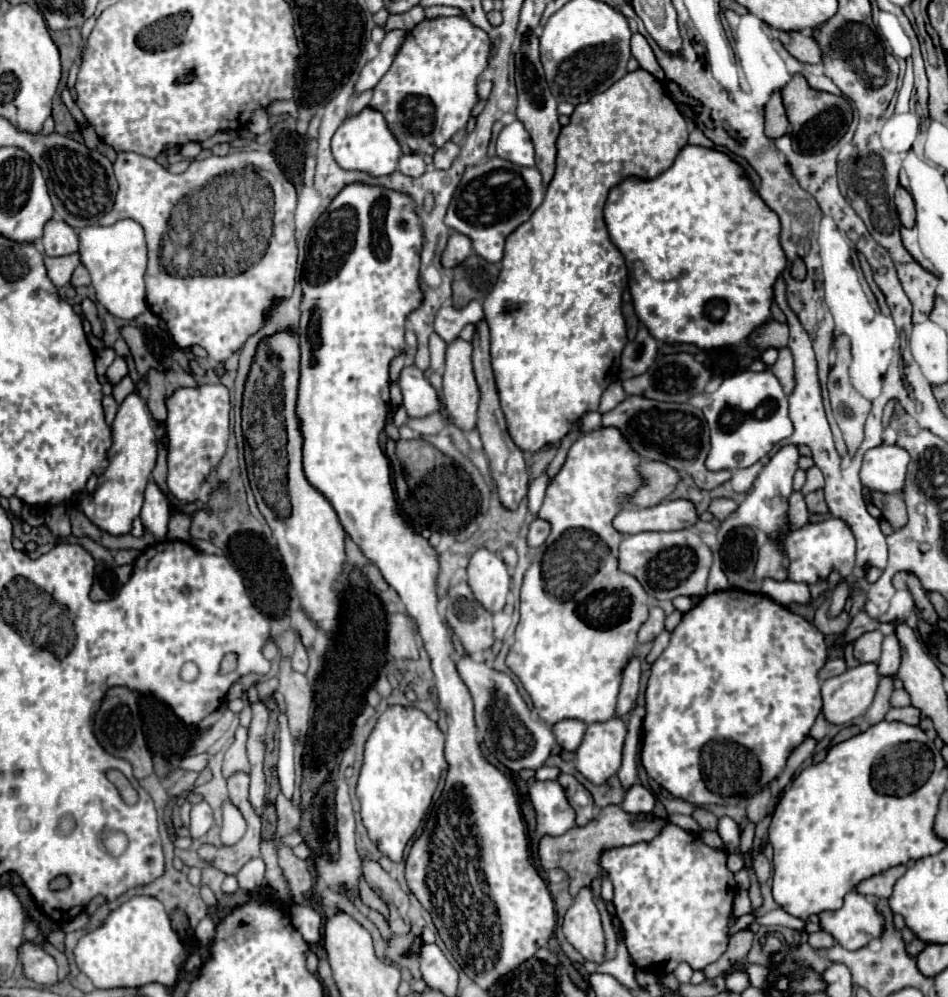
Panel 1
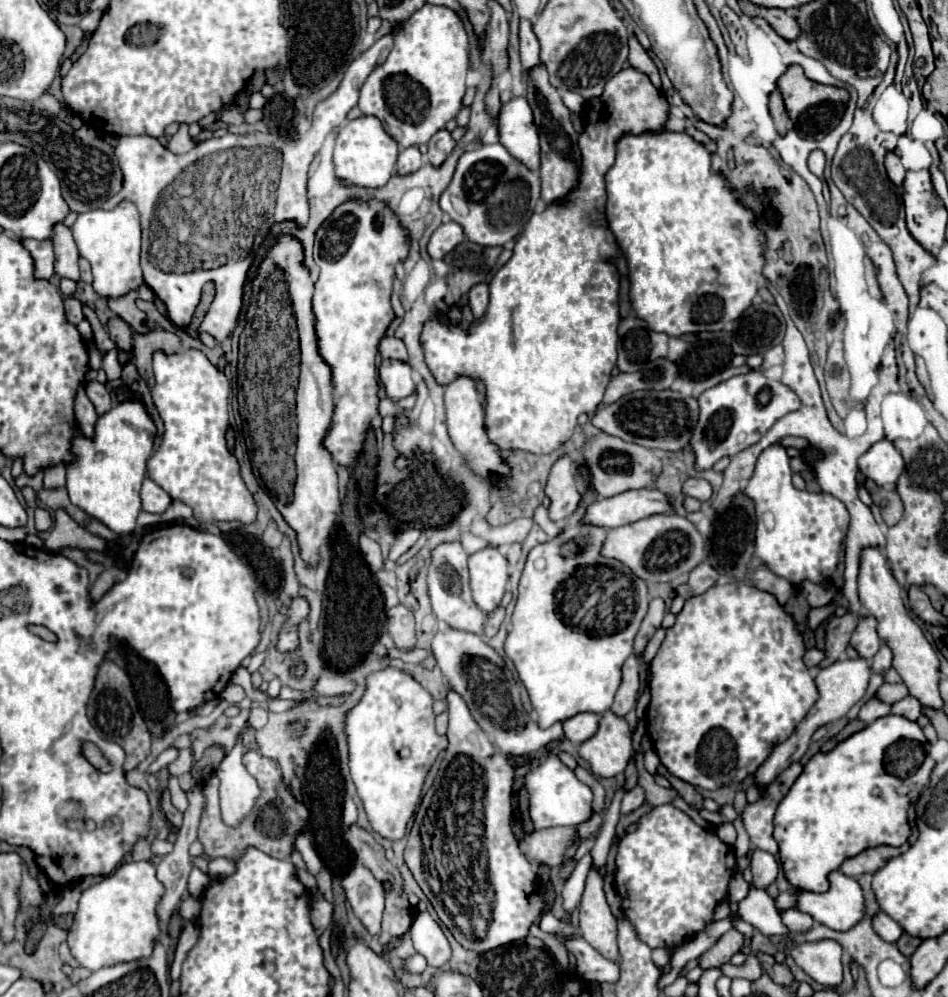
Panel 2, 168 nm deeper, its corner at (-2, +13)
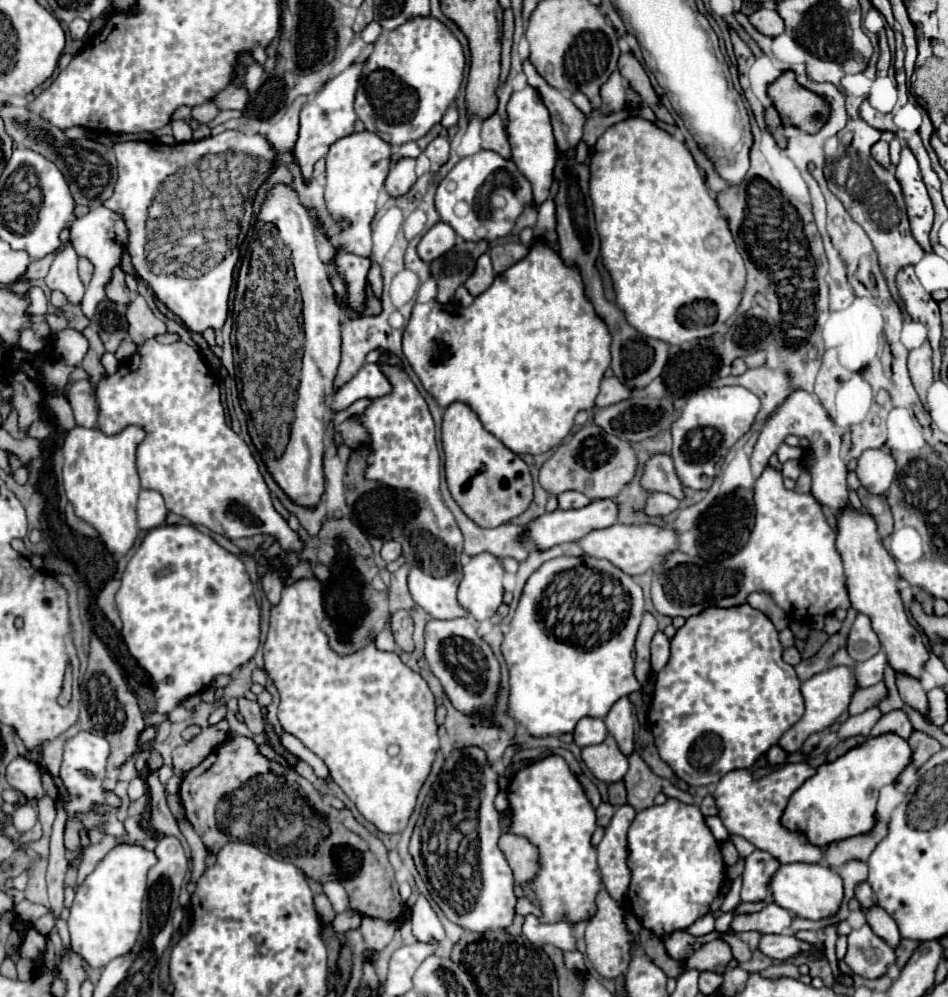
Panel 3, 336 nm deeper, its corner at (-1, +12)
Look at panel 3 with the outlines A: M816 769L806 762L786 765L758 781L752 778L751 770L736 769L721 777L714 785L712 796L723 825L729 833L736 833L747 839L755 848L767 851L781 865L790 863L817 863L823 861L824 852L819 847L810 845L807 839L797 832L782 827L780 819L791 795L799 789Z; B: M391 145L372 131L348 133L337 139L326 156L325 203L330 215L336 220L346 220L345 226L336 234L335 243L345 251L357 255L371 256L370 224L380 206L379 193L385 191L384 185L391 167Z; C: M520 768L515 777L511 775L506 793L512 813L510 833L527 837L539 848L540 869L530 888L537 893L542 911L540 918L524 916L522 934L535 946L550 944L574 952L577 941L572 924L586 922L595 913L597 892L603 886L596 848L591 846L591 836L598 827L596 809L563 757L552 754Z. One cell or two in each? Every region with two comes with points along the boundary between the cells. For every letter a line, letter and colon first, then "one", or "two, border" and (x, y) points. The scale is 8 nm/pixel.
A: one
B: one
C: two, border (539, 919), (547, 922), (563, 919), (571, 924)

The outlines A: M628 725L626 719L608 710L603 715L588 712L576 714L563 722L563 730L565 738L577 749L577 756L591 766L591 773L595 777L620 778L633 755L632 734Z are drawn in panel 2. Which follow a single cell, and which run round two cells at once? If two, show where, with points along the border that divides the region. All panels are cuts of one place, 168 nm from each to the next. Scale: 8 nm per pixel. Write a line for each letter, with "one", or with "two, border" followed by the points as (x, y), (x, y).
A: two, border (601, 715), (596, 731), (576, 748)

